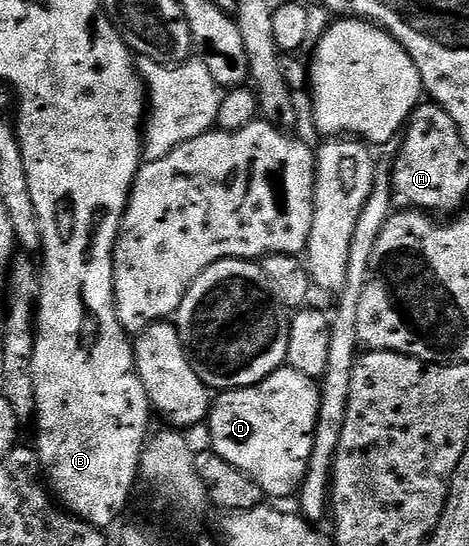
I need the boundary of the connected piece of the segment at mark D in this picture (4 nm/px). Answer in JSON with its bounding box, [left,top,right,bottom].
[206,368,319,497]

